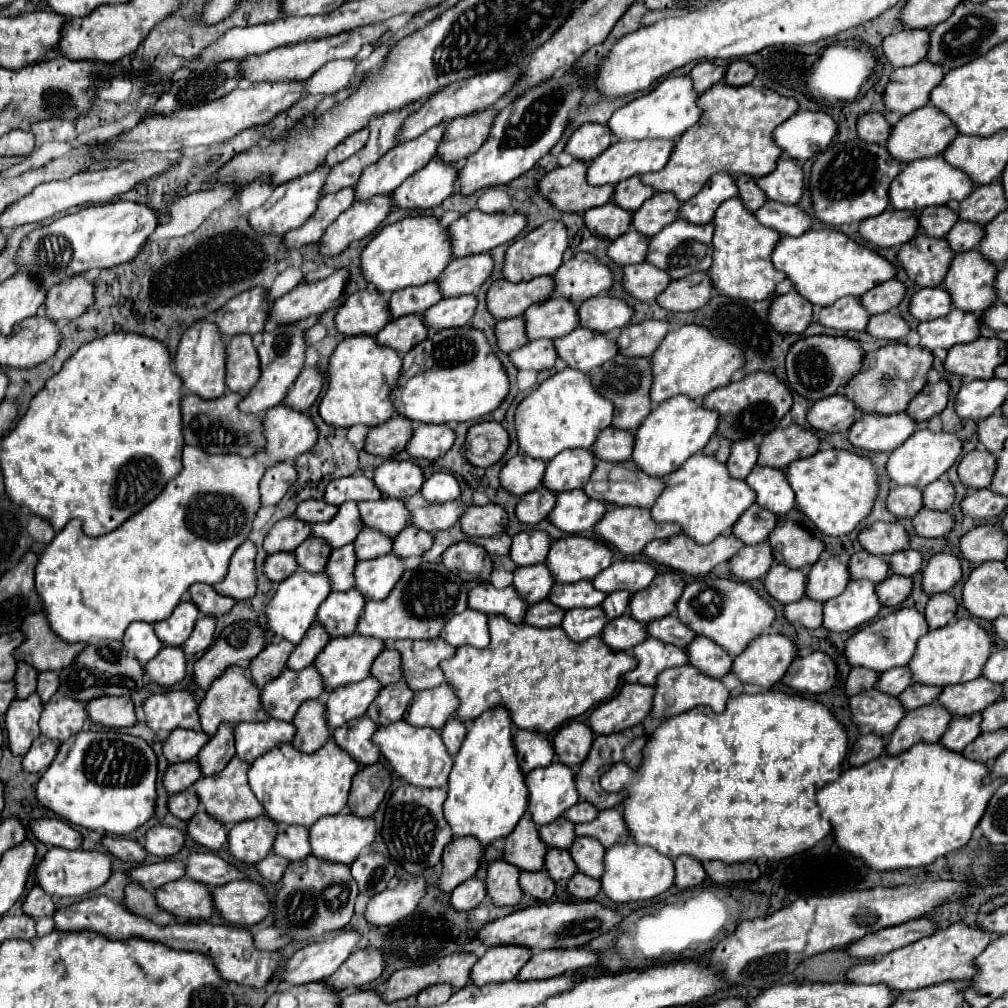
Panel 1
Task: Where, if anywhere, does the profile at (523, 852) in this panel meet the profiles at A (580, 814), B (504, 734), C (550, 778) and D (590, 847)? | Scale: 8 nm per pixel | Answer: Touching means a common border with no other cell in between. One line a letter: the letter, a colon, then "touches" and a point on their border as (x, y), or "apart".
A: apart
B: touches (515, 825)
C: touches (531, 819)
D: apart

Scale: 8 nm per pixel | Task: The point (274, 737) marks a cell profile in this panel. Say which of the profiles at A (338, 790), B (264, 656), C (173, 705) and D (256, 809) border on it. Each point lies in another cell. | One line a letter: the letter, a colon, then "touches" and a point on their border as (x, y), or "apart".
A: touches (270, 750)
B: apart
C: apart
D: touches (240, 760)

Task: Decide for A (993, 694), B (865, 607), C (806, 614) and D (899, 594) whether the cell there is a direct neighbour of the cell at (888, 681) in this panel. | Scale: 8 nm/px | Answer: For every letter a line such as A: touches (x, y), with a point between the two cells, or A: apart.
A: apart
B: apart
C: apart
D: apart

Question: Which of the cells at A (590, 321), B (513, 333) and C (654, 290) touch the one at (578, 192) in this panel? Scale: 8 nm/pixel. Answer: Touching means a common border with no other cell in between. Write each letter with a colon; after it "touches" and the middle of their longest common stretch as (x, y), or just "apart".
A: apart
B: apart
C: apart

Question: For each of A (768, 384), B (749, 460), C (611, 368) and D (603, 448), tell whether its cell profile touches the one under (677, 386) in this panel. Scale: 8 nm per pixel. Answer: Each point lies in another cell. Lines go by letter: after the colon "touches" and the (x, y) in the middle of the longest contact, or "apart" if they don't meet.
A: touches (714, 390)
B: apart
C: touches (650, 382)
D: apart

